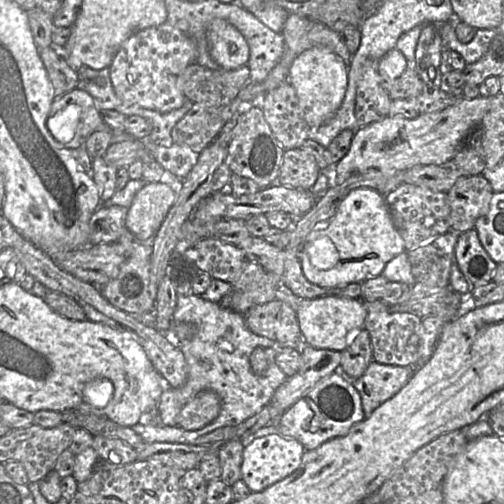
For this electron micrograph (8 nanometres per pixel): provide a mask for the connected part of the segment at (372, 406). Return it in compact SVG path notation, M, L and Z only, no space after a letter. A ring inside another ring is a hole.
M372 360L360 377L351 380L360 395L365 417L396 394L414 371L413 365L388 365Z

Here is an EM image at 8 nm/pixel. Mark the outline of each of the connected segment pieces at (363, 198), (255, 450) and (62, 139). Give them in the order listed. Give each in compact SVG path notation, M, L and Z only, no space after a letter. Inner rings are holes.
M358 188L341 202L331 218L315 225L299 258L302 271L311 283L324 288L344 288L350 283L363 283L383 275L386 264L405 250L405 242L393 223L385 195L374 189Z
M279 432L250 438L243 450L241 479L251 492L260 492L293 473L300 466L304 451L305 448L296 439Z
M76 87L54 99L47 127L58 142L76 151L93 132L108 126L93 97Z

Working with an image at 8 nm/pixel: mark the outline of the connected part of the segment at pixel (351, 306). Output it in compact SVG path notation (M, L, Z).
M324 295L317 298L300 298L297 304L296 317L307 345L316 348L327 348L343 351L348 340L365 325L367 309L362 299L337 295Z

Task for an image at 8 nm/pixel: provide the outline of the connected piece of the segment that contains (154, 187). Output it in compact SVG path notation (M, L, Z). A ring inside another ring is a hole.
M149 182L135 194L127 209L126 227L140 241L151 241L175 202L177 188Z

